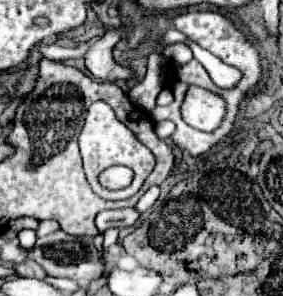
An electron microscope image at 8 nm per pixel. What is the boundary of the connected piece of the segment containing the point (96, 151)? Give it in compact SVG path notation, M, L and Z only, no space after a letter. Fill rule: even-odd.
M96 102L92 104L92 108L88 108L88 116L86 116L86 122L84 122L84 128L80 132L78 137L78 144L80 152L82 152L82 158L84 158L84 172L86 172L86 180L88 184L92 186L92 190L104 198L104 200L126 200L130 196L134 196L140 186L144 184L146 176L154 170L154 156L150 152L150 148L146 148L130 128L126 128L114 114L114 110L106 104L106 102ZM114 164L124 164L128 168L134 170L134 180L128 188L122 188L122 190L106 190L98 184L98 174L102 170L106 170L108 166L114 166Z

